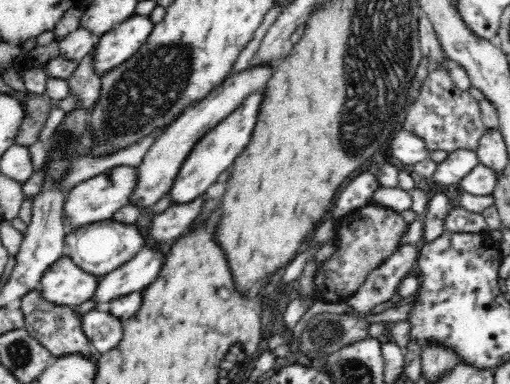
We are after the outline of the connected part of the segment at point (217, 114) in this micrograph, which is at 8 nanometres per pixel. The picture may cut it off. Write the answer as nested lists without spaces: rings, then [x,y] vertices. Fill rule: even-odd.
[[[257,66],[256,68],[247,69],[233,74],[224,79],[219,87],[212,90],[208,97],[201,100],[201,103],[193,109],[183,113],[183,117],[176,119],[163,135],[159,135],[151,149],[147,151],[142,163],[137,169],[137,181],[135,189],[129,197],[129,204],[137,206],[140,210],[151,208],[157,201],[169,194],[175,177],[177,177],[187,155],[191,154],[195,143],[203,138],[209,131],[212,131],[227,115],[239,108],[243,101],[252,94],[263,91],[266,81],[271,77],[273,67]]]

